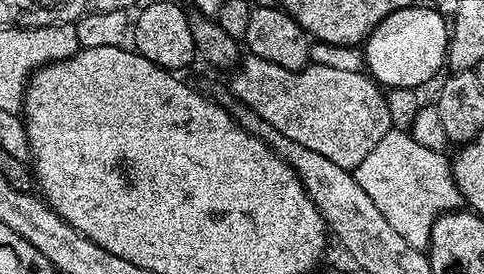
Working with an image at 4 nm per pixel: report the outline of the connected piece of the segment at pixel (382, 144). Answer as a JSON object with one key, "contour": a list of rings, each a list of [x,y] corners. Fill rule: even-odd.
{"contour":[[[392,129],[377,141],[377,146],[369,152],[369,157],[361,161],[361,165],[355,168],[353,174],[355,180],[369,193],[373,205],[377,209],[387,211],[387,215],[403,215],[403,237],[409,241],[409,245],[420,249],[426,248],[431,241],[431,227],[439,220],[440,215],[446,215],[448,211],[456,210],[460,206],[461,196],[459,187],[451,172],[451,159],[443,151],[425,149],[403,129]]]}

